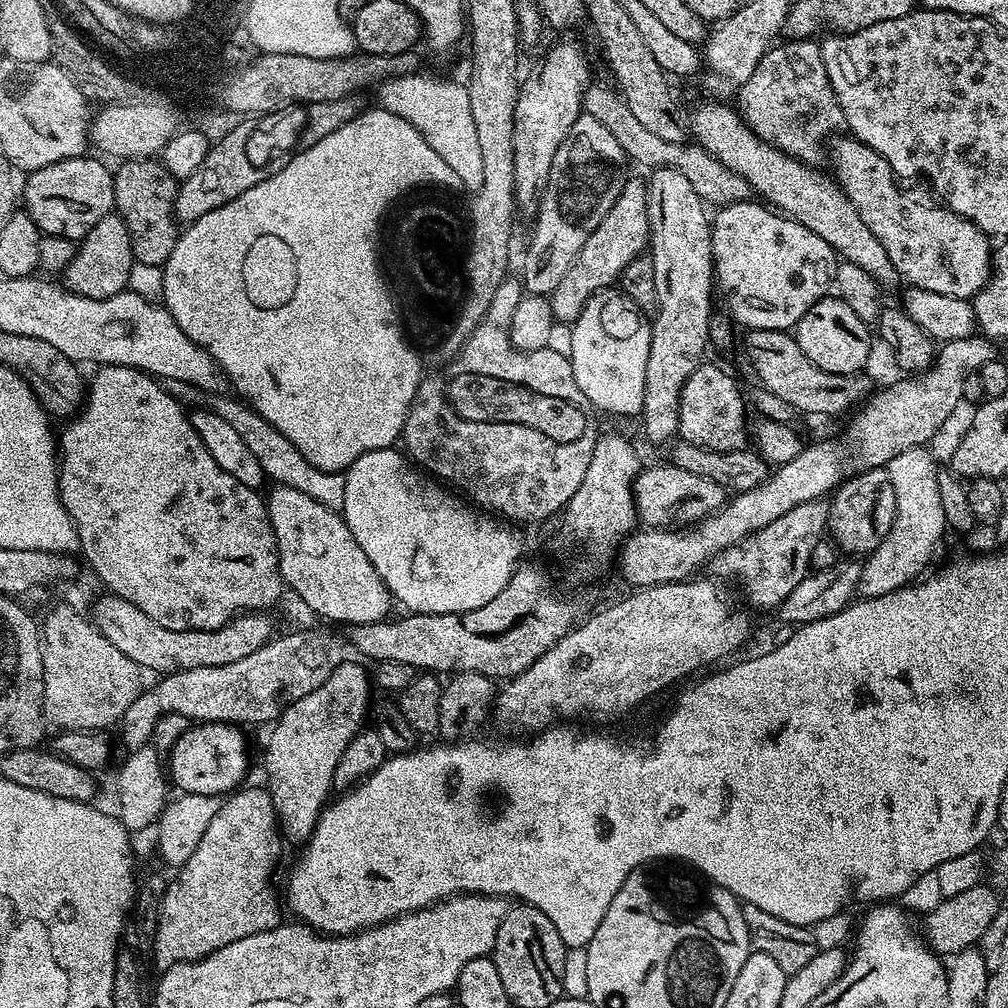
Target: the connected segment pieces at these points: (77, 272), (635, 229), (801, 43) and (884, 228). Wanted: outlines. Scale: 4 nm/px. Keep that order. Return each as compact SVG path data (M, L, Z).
M109 214L79 241L74 258L64 267L62 284L68 291L79 296L105 300L127 289L133 263L130 232L126 230L126 222L120 216Z
M630 178L622 186L622 194L618 194L618 202L610 206L610 214L598 222L598 230L586 238L586 246L578 250L578 258L566 270L562 282L554 286L552 295L548 297L552 313L557 325L570 326L582 314L586 302L596 292L613 287L619 281L622 270L634 262L634 258L645 255L649 247L651 234L650 218L648 217L648 186L642 179Z
M791 39L788 43L777 43L768 49L768 52L760 59L758 66L754 66L754 74L745 84L739 85L740 104L738 111L749 124L757 136L762 137L768 144L773 144L778 150L782 150L788 156L794 156L797 160L813 166L819 165L820 159L825 159L826 144L824 148L824 135L835 128L845 127L844 115L838 106L838 98L832 89L830 78L826 74L826 62L820 57L820 46L815 39L806 40Z
M844 134L844 137L837 142L836 145L831 145L830 160L832 156L832 164L836 167L836 174L834 172L835 181L840 185L840 188L845 192L854 202L854 206L858 210L858 214L862 214L862 222L866 222L866 226L870 226L870 230L874 234L874 238L878 238L878 242L882 242L882 246L886 250L886 254L890 254L890 262L894 262L897 273L901 277L908 279L907 283L913 288L921 288L922 290L934 290L934 294L950 294L954 298L962 298L967 300L975 297L977 292L984 289L985 284L988 283L993 274L993 260L992 253L994 251L993 245L990 243L989 237L985 236L982 230L978 230L978 226L974 226L966 218L962 218L958 213L951 212L950 209L941 206L939 203L931 204L928 200L923 200L920 196L915 196L912 192L907 192L904 188L899 188L898 178L892 173L892 167L886 162L886 158L882 158L870 146L866 146L853 138L851 135Z

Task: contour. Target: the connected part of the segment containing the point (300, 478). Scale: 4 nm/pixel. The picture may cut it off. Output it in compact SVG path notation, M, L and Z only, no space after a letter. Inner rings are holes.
M178 380L167 381L166 387L168 393L181 404L185 406L207 405L214 414L218 414L218 418L222 418L222 422L230 422L231 428L242 437L242 442L246 442L250 454L254 454L254 458L258 458L258 466L262 466L264 475L269 481L285 484L294 490L302 490L302 494L307 494L308 497L314 498L314 502L335 512L343 509L345 473L323 472L318 470L318 466L310 466L310 462L306 462L306 458L302 458L298 446L294 446L294 442L290 442L290 438L286 438L278 430L274 430L274 426L270 426L247 403L236 398L230 400L224 394L209 395L192 384Z

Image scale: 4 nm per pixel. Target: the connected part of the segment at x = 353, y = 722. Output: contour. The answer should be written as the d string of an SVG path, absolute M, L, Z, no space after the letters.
M339 664L306 698L298 698L271 725L268 749L264 752L264 772L268 775L266 787L274 802L278 827L283 839L297 846L312 836L321 812L329 803L328 791L334 785L338 758L350 746L354 734L365 727L368 699L374 693L370 672L360 664Z

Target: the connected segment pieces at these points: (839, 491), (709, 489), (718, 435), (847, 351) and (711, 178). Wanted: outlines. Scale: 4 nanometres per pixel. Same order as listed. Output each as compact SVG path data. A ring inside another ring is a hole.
M887 467L871 468L865 472L859 472L857 476L849 476L836 489L830 500L827 531L841 553L852 558L867 558L874 550L878 550L878 546L884 541L886 534L890 534L890 526L895 517L894 486L890 486L890 474Z
M671 462L645 467L636 478L632 493L636 496L636 515L644 528L683 530L708 519L726 503L726 489L710 478L698 478L690 470L682 470Z
M702 362L697 368L694 370L692 374L690 374L688 380L686 380L686 384L684 388L682 388L681 394L681 408L680 413L678 414L678 422L680 423L679 428L679 439L685 440L686 442L690 442L694 446L698 446L699 448L709 448L710 450L714 450L715 452L735 452L737 450L743 449L745 447L744 439L747 436L750 436L750 428L748 432L748 416L744 413L744 404L746 408L746 396L740 393L740 388L736 385L736 380L731 376L728 372L723 372L722 369L719 368L716 364L708 364L708 362Z
M836 294L826 295L814 302L814 306L802 314L794 329L802 354L806 354L814 366L830 374L851 376L863 373L868 364L868 355L872 352L872 340L868 337L868 332L869 324L862 322L862 318L858 318L858 314L854 314L854 310L850 310L850 306L846 306L846 302Z
M596 82L589 83L588 89L584 92L583 111L598 118L598 122L602 122L610 130L610 134L618 138L618 144L622 146L629 161L636 163L637 160L642 167L648 168L647 170L673 168L690 182L705 205L723 206L753 199L754 193L746 178L722 166L722 162L718 162L718 158L714 158L702 145L695 142L666 142L666 138L658 138L658 134L642 128L638 118L634 118L630 106L626 106L624 97L615 87L603 88Z

